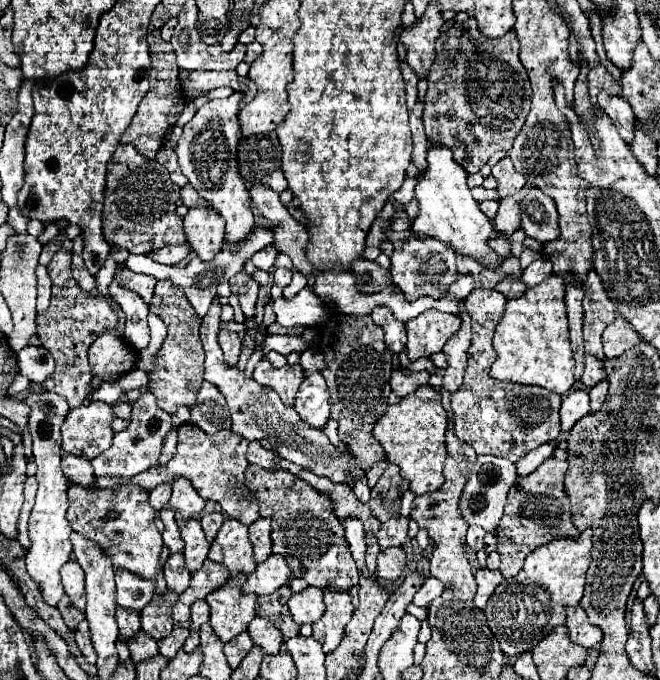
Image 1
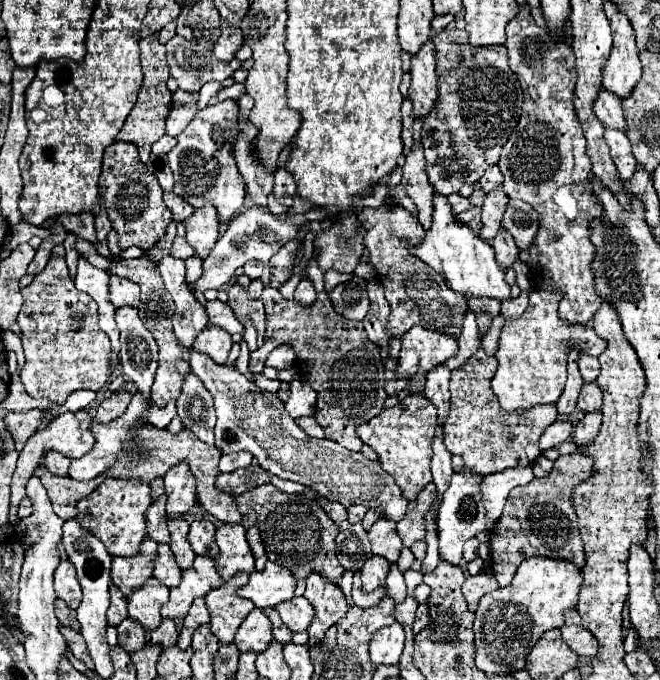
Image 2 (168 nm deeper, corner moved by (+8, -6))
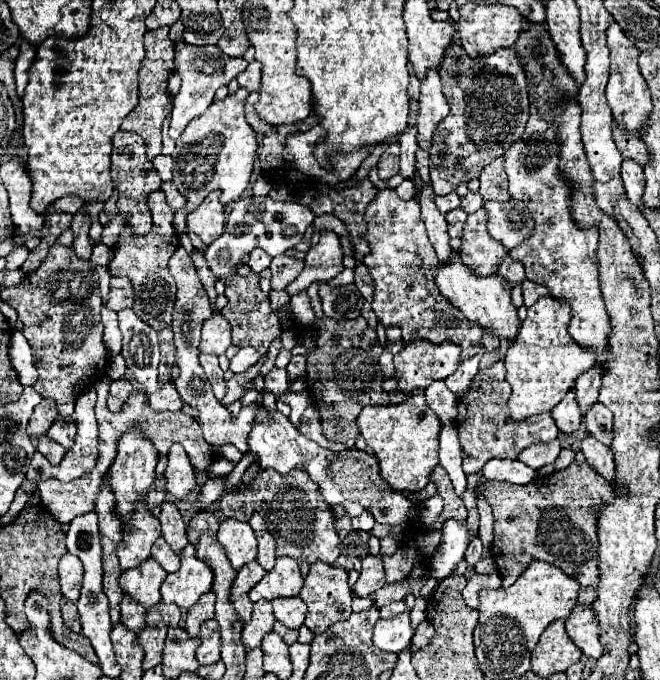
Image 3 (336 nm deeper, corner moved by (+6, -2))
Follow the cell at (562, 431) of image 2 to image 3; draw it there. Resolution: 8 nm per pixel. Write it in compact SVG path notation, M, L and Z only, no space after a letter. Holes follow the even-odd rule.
M554 440L550 444L532 444L532 446L528 446L526 450L520 452L518 460L524 462L526 466L538 470L546 464L554 464L558 452L560 452L560 442L558 440Z

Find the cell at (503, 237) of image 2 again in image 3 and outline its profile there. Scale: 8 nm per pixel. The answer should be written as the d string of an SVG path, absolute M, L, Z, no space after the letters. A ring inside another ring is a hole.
M510 256L504 258L498 274L504 278L504 282L508 282L508 288L510 288L510 290L512 290L514 286L520 286L520 284L526 280L524 266L522 266L518 260L512 260Z

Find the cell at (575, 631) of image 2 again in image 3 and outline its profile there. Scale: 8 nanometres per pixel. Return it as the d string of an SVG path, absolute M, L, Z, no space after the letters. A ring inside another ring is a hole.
M574 606L572 614L566 620L566 630L572 642L582 650L588 658L600 658L602 656L602 644L600 644L600 626L594 610L590 606Z

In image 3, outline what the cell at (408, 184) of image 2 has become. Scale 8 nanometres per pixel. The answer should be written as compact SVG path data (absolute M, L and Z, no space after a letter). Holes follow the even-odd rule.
M426 184L422 188L422 194L420 194L418 200L420 200L420 206L422 206L422 220L426 224L430 244L436 250L436 256L438 256L440 264L444 264L444 262L448 262L448 258L452 254L448 224L446 224L444 216L440 214L440 210L434 204L434 192L432 192L430 184Z

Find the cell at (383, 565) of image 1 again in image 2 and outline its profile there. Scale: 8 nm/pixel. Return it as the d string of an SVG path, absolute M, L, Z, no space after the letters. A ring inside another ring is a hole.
M370 556L360 570L362 572L362 590L372 592L372 590L384 586L388 570L390 570L390 562L386 558Z

